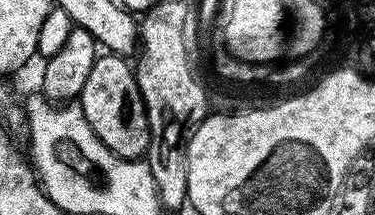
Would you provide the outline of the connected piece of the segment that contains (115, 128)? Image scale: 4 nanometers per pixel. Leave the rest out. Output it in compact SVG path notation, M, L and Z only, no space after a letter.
M119 55L96 56L93 71L89 71L89 79L85 79L81 104L89 127L93 127L109 151L119 157L139 159L146 154L150 145L150 129L142 93L135 81L135 70L123 61L126 60Z

